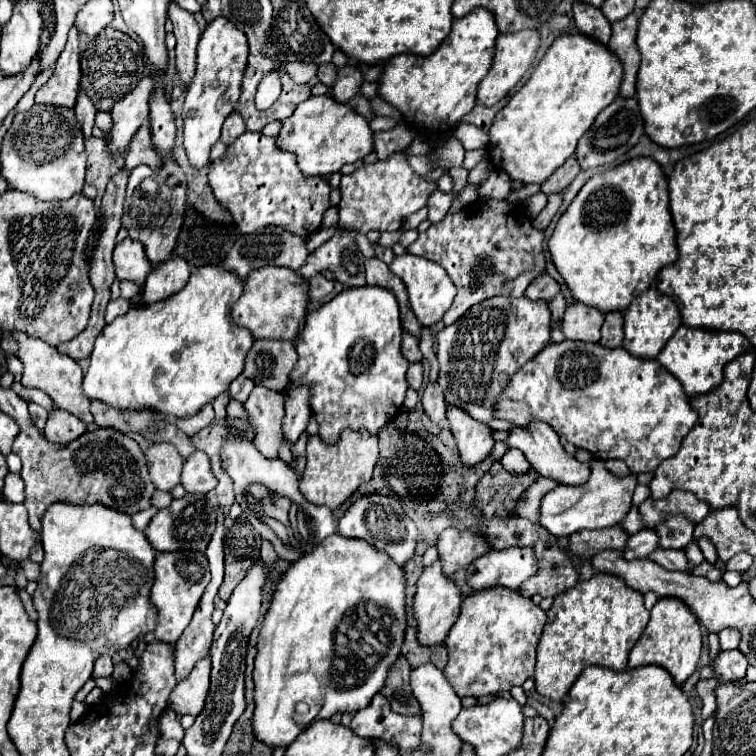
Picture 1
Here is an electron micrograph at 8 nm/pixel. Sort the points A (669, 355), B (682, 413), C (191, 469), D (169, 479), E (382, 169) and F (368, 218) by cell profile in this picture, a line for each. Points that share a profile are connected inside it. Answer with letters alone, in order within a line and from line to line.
A
B
C
D
E F

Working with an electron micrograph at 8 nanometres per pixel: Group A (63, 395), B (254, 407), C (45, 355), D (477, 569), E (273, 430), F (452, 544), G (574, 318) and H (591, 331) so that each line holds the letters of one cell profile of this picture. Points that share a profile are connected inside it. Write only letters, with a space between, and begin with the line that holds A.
A C
B E
D
F
G H

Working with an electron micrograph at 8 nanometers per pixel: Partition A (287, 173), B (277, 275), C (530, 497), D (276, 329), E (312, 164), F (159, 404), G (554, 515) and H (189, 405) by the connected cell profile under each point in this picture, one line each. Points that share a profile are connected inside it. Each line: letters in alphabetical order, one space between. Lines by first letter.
A
B D
C
E
F H
G

